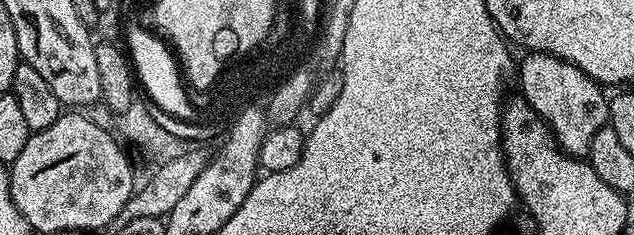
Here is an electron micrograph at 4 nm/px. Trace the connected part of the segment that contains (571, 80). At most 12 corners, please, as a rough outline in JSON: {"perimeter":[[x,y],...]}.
{"perimeter":[[527,52],[521,100],[570,156],[610,119],[607,90],[580,67]]}

